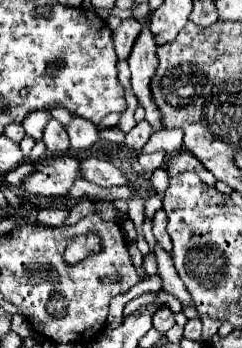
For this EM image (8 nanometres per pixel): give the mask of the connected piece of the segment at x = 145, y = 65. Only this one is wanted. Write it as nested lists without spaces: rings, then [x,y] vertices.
[[[143,25],[127,61],[131,67],[133,91],[139,99],[139,103],[145,107],[145,119],[151,121],[151,125],[155,125],[155,131],[157,131],[157,129],[161,129],[161,117],[159,117],[159,111],[155,109],[155,103],[151,101],[151,91],[149,91],[149,83],[151,83],[151,77],[153,77],[155,65],[157,65],[155,49],[157,49],[157,45],[151,37],[151,31],[147,25]]]

